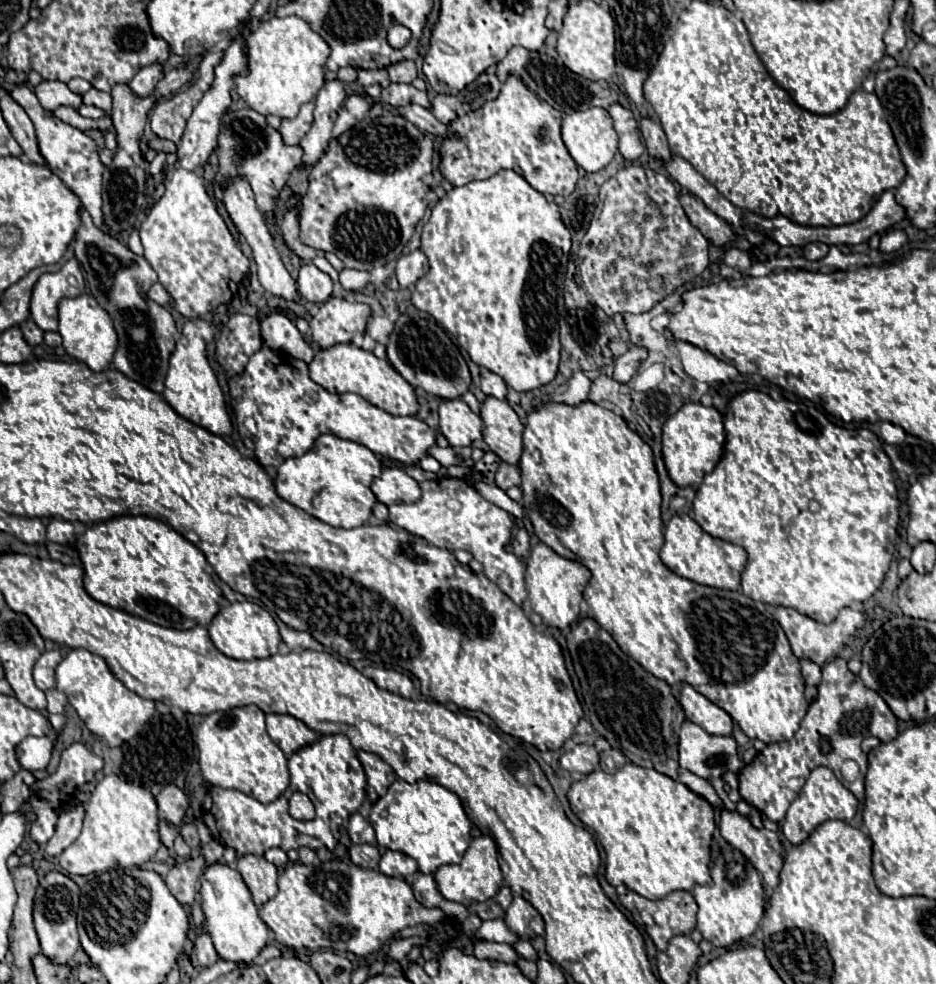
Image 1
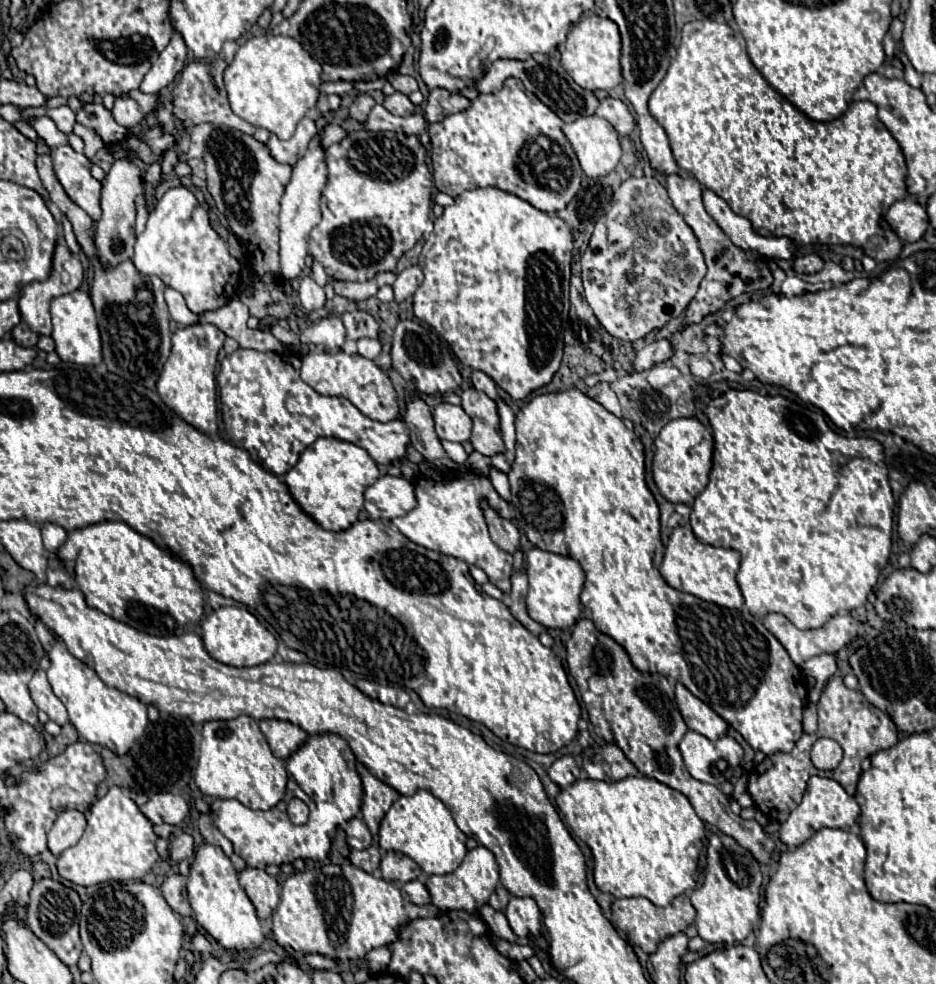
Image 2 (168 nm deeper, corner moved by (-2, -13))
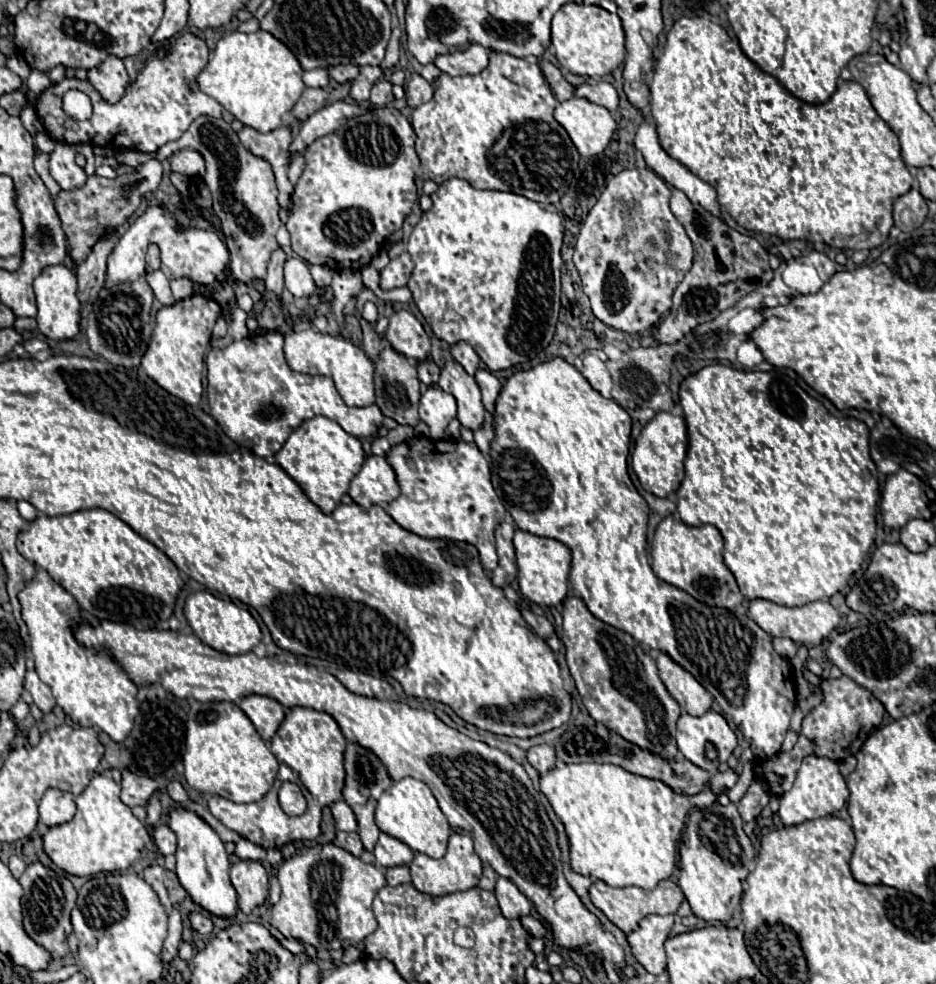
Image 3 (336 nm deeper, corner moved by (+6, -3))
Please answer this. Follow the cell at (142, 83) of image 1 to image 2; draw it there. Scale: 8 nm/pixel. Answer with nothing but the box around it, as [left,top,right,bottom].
[140,31,188,93]

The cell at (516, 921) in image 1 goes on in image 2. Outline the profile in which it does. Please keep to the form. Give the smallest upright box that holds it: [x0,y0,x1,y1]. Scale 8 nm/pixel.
[504,897,540,937]

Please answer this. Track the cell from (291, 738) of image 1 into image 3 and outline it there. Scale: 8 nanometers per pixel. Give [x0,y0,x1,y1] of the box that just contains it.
[238,695,286,741]

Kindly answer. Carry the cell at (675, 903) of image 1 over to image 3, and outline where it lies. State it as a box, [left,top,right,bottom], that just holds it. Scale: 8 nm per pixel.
[590,879,684,935]

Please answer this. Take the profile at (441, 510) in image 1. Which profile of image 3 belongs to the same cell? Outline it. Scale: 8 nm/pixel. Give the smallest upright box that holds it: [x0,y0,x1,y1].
[386,437,506,571]

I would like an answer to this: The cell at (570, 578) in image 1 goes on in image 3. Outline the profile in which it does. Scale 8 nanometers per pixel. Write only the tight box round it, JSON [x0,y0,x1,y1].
[514,531,570,607]

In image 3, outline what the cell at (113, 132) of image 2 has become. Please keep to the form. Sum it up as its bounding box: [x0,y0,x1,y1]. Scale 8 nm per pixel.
[36,33,234,153]

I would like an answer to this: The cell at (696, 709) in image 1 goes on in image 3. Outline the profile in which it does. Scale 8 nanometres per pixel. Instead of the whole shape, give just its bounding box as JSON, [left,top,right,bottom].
[656,653,712,717]

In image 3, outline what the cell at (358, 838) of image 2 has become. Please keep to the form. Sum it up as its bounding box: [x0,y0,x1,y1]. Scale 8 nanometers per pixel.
[332,801,358,833]

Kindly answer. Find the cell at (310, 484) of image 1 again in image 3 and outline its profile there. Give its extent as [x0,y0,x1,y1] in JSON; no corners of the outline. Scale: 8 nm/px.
[276,417,364,515]

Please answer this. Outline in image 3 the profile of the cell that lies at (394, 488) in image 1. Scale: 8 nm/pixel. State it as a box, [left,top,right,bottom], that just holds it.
[348,457,400,509]

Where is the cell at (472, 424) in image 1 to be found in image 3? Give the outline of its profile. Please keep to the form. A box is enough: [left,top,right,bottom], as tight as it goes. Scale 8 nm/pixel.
[420,385,456,439]

